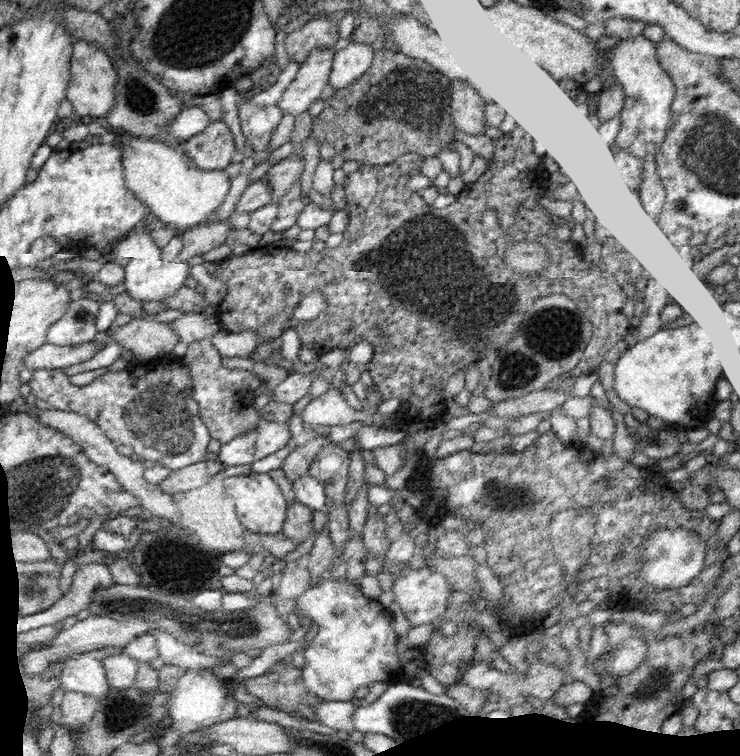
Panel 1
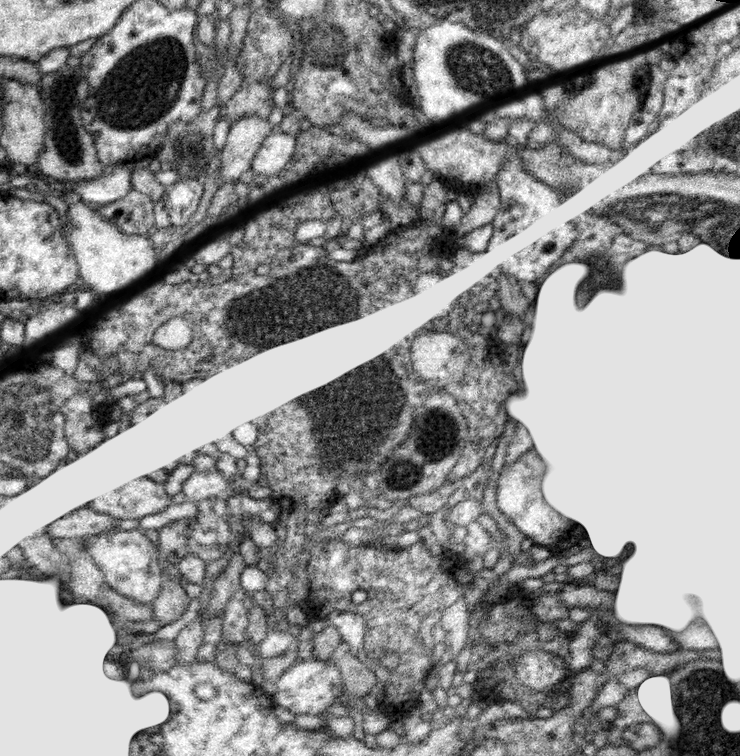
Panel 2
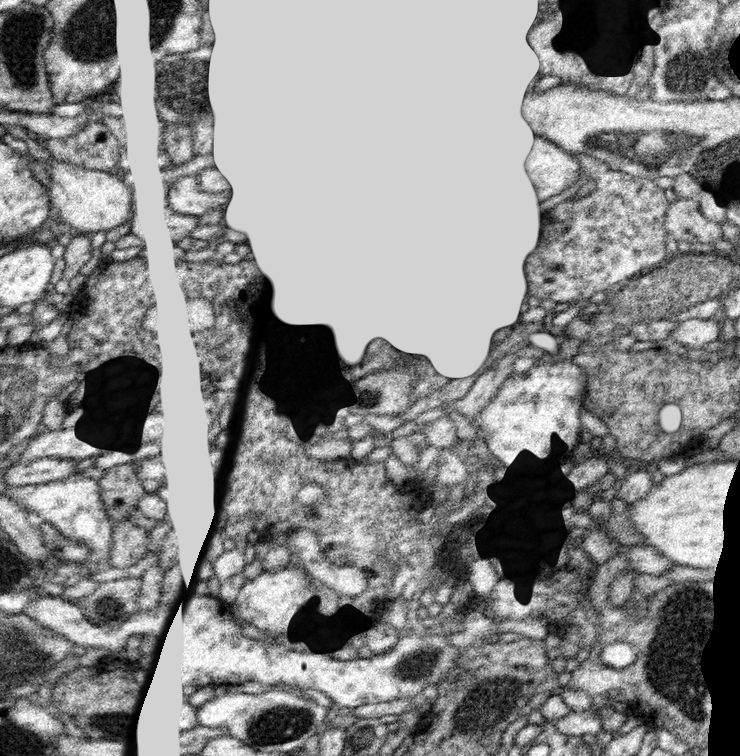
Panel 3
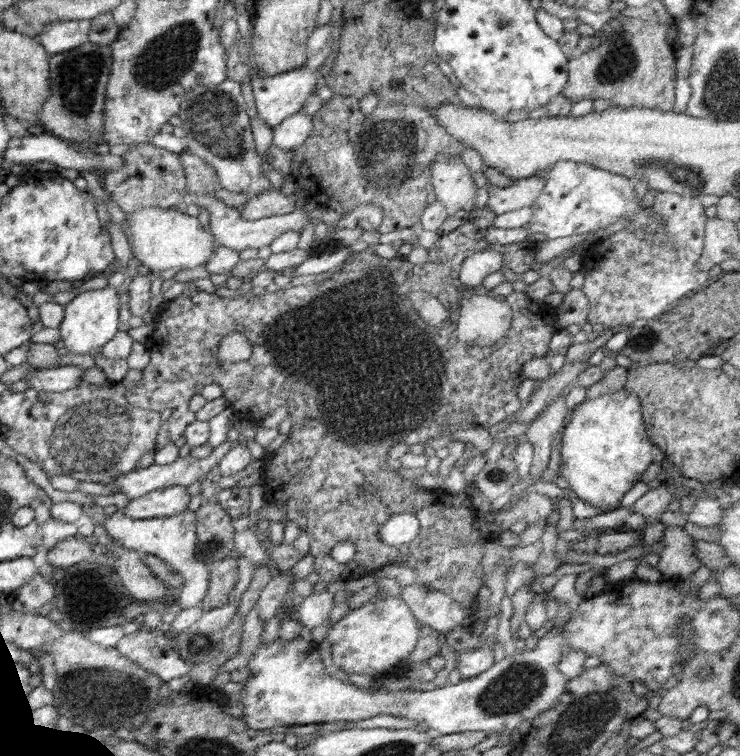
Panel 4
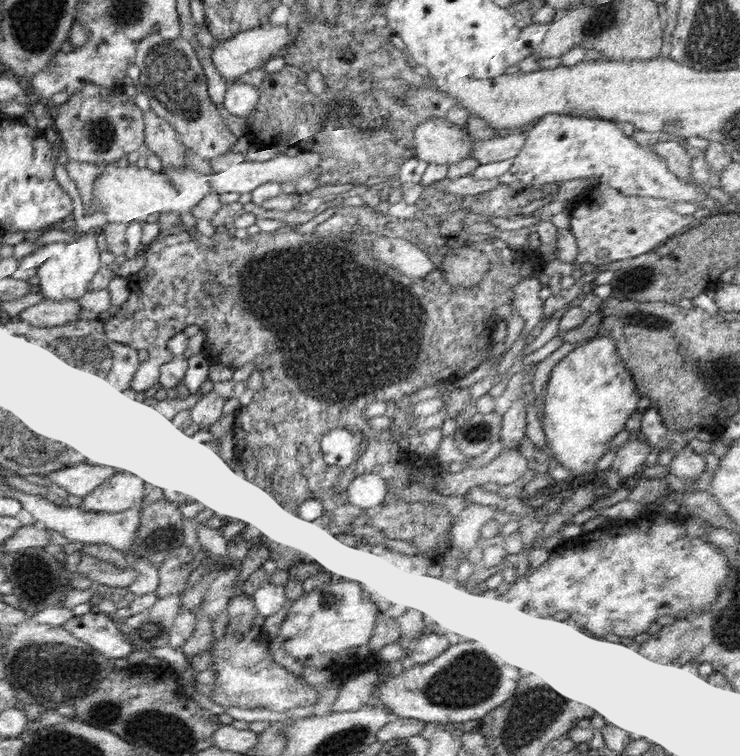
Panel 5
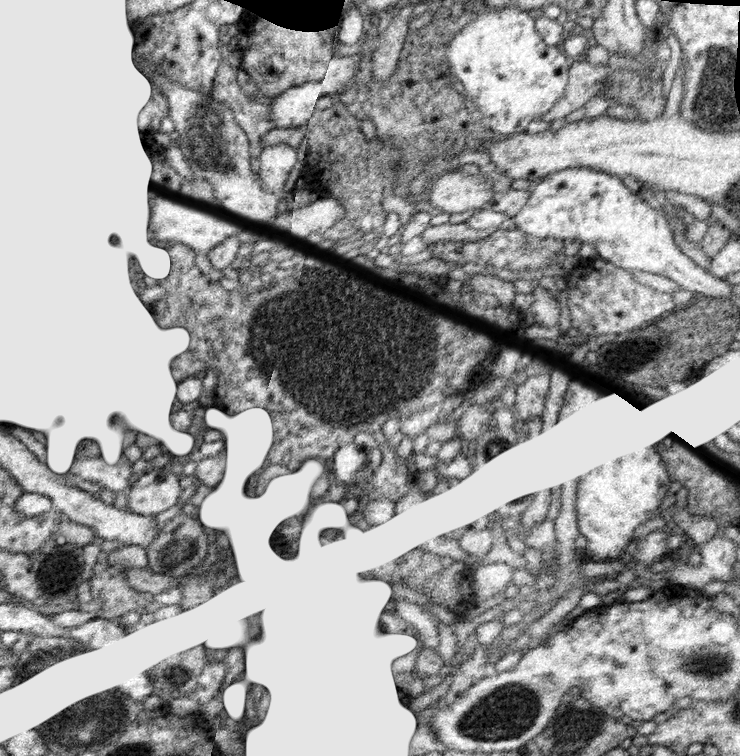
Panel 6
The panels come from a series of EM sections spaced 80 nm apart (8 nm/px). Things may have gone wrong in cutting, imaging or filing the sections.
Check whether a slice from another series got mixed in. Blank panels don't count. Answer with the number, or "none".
none

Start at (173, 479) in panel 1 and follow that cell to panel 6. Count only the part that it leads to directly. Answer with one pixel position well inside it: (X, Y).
(160, 490)

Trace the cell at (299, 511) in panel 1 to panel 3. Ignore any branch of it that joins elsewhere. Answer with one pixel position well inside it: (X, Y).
(131, 543)

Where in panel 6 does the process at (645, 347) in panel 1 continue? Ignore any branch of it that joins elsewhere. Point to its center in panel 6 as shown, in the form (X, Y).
(622, 481)

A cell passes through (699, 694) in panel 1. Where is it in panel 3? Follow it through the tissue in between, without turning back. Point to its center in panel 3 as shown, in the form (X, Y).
(568, 755)

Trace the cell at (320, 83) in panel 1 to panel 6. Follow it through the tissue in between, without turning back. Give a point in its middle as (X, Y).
(296, 107)

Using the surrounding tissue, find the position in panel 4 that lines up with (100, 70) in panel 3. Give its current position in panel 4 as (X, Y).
(164, 105)

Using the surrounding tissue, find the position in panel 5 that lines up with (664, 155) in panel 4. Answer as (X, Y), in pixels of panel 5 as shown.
(650, 102)

